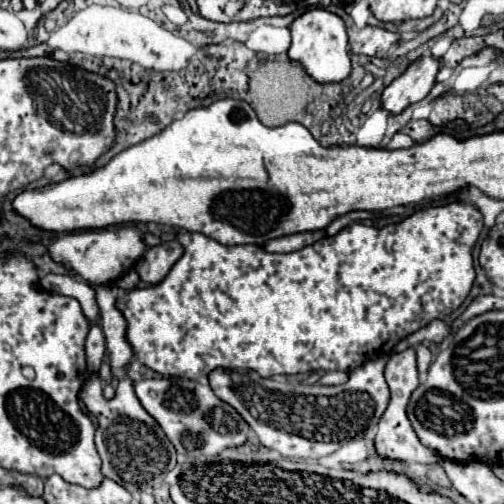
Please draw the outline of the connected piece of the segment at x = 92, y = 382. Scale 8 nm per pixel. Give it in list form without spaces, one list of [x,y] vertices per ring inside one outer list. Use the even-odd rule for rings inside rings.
[[[89,377],[83,388],[79,391],[79,399],[85,403],[87,411],[95,415],[97,429],[95,429],[95,447],[99,451],[99,457],[103,461],[101,473],[115,483],[125,485],[129,491],[139,489],[141,485],[149,483],[153,477],[167,473],[173,463],[173,445],[161,431],[159,423],[141,407],[135,389],[133,379],[129,377],[117,377],[115,397],[105,399],[101,391],[99,377]]]

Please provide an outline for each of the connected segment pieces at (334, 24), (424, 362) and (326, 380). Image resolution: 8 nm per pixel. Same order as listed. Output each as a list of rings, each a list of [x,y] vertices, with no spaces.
[[[309,9],[299,15],[291,25],[291,47],[287,51],[289,59],[303,65],[303,69],[319,83],[339,83],[349,77],[351,73],[351,59],[349,59],[349,43],[345,23],[339,15],[327,9]]]
[[[417,345],[417,369],[419,369],[419,377],[425,379],[425,371],[429,369],[429,363],[431,363],[431,351],[425,347],[425,345]]]
[[[327,371],[321,379],[319,379],[319,383],[321,385],[341,385],[341,383],[345,383],[349,379],[349,373],[345,373],[345,371]]]

